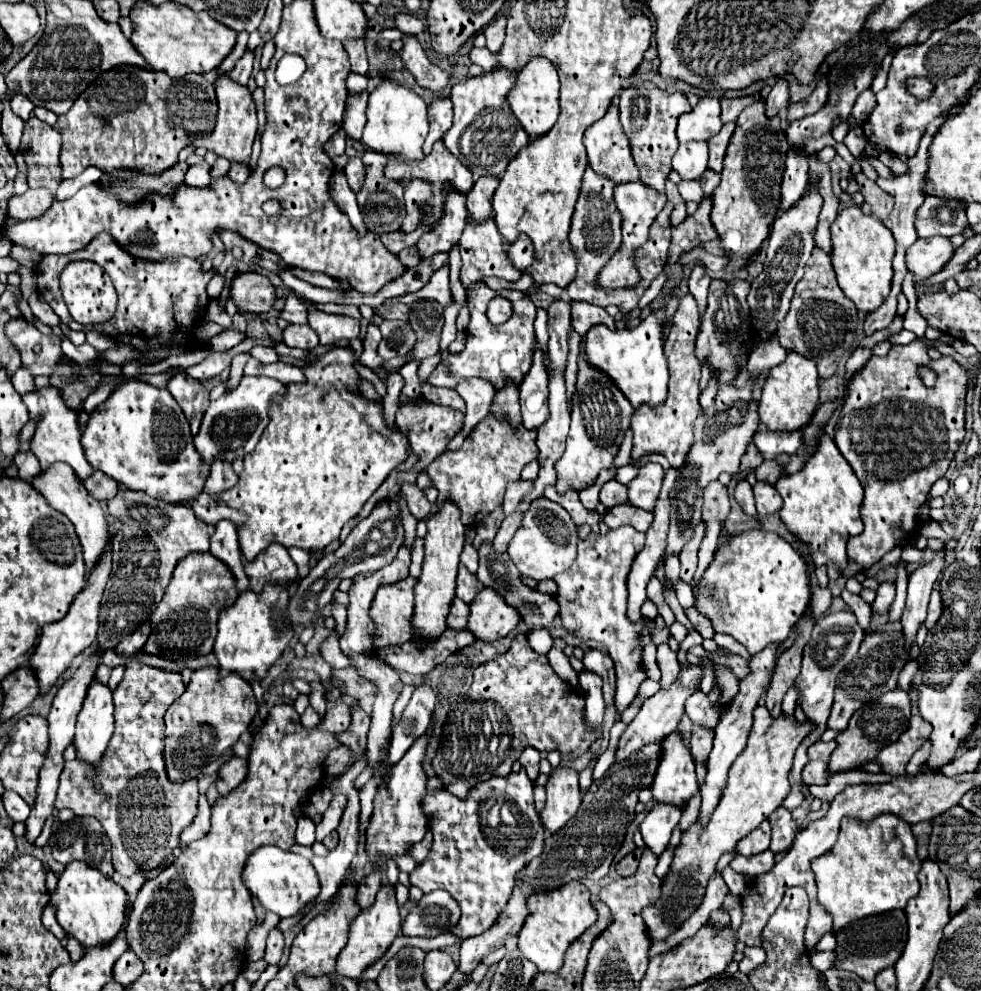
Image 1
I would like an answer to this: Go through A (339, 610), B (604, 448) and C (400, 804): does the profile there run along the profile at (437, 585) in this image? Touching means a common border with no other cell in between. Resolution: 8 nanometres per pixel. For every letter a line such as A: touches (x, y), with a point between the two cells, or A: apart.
A: apart
B: apart
C: apart

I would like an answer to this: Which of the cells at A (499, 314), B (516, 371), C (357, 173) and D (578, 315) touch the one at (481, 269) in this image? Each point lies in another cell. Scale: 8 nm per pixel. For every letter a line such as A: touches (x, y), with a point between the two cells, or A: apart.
A: apart
B: touches (474, 281)
C: apart
D: apart

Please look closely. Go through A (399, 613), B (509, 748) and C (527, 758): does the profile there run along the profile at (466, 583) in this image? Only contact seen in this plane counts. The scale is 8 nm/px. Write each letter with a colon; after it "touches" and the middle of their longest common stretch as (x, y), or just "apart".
A: apart
B: apart
C: apart

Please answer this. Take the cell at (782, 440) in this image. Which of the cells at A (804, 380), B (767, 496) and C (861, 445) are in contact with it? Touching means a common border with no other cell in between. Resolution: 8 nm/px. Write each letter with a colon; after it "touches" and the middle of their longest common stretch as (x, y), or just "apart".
A: touches (781, 431)
B: apart
C: apart

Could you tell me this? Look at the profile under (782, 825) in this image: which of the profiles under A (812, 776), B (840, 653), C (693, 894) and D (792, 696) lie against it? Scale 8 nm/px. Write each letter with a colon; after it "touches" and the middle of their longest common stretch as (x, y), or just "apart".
A: apart
B: touches (786, 808)
C: touches (772, 812)
D: apart

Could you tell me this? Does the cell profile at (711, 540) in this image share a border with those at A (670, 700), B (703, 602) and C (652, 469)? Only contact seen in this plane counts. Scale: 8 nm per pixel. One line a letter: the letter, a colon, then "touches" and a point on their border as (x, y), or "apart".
A: apart
B: touches (705, 570)
C: apart

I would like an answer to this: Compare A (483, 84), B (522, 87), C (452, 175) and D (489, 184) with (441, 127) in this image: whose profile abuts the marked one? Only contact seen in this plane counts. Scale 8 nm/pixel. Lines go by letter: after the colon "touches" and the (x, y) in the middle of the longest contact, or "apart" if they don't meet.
A: touches (452, 116)
B: apart
C: touches (432, 147)
D: apart

